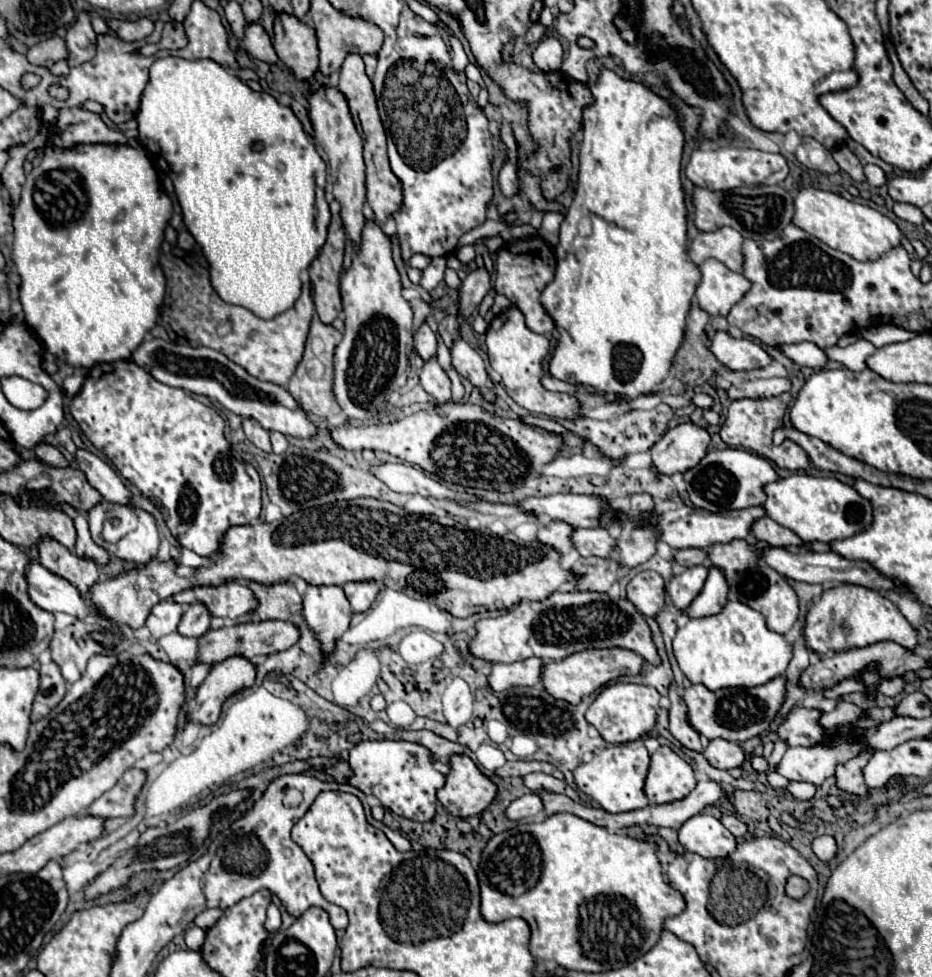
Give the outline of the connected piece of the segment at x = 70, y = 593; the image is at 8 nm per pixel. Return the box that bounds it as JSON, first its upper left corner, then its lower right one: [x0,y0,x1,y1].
[28,562,100,618]

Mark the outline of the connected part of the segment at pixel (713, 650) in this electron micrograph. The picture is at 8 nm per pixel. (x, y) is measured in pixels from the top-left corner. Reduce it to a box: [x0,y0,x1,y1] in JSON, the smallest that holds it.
[674,602,792,690]

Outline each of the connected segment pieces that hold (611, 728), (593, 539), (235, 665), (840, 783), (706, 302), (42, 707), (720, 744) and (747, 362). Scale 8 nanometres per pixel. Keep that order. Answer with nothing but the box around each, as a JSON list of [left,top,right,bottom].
[[586,682,660,744],[572,528,616,558],[190,656,256,724],[836,748,874,796],[696,260,750,316],[30,662,66,722],[704,738,746,770],[710,332,772,372]]

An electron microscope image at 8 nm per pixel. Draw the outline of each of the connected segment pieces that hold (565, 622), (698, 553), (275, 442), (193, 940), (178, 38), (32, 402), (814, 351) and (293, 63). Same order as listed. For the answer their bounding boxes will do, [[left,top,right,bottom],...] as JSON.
[[470,590,660,666],[674,548,708,566],[270,432,288,454],[186,926,206,950],[160,20,186,48],[2,376,46,410],[780,342,828,368],[274,12,318,82]]

